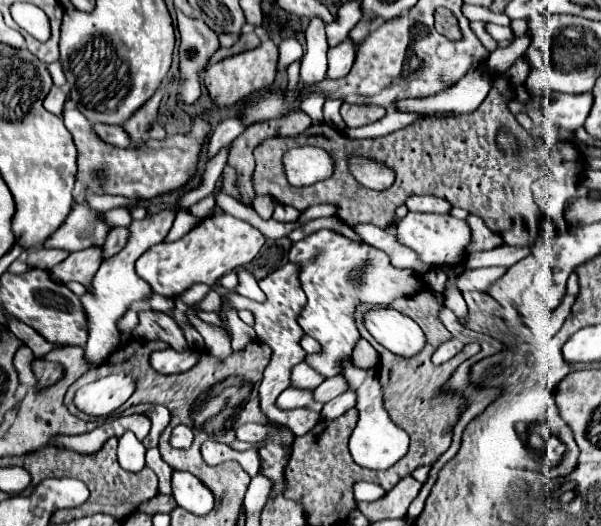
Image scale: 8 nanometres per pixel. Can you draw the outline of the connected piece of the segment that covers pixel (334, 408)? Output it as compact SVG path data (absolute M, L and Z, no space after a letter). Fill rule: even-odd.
M348 387L342 395L334 397L332 401L328 401L328 403L324 405L322 417L324 417L324 419L336 419L336 417L344 415L346 411L350 411L352 407L356 407L356 391L352 391L352 389Z

